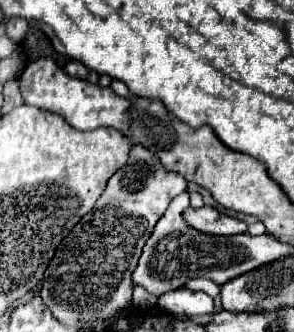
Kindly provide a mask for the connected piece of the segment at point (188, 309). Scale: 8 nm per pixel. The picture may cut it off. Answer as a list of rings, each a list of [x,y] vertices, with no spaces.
[[[179,288],[173,292],[167,292],[159,298],[159,306],[173,314],[173,316],[201,316],[213,312],[213,298],[205,292],[193,292],[187,288]]]

